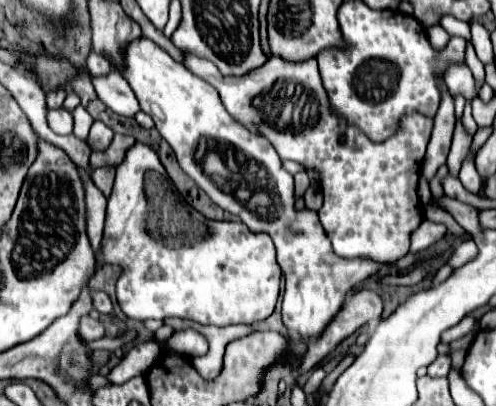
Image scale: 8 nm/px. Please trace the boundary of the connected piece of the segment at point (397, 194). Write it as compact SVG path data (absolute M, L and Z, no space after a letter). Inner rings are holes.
M183 51L183 65L219 91L225 109L235 115L235 119L241 119L251 131L267 135L281 159L299 161L321 173L319 187L323 191L323 207L319 209L319 219L331 237L335 253L347 259L369 257L379 263L395 263L407 255L411 233L423 221L417 181L433 127L431 117L409 113L403 117L397 135L383 143L371 143L359 129L351 127L331 111L315 59L295 65L271 57L265 65L243 77L225 77L217 71L215 63L187 51ZM287 83L299 83L317 99L319 117L313 125L305 125L301 131L293 127L289 117L285 121L283 107L289 103L285 95L275 95L275 87Z

